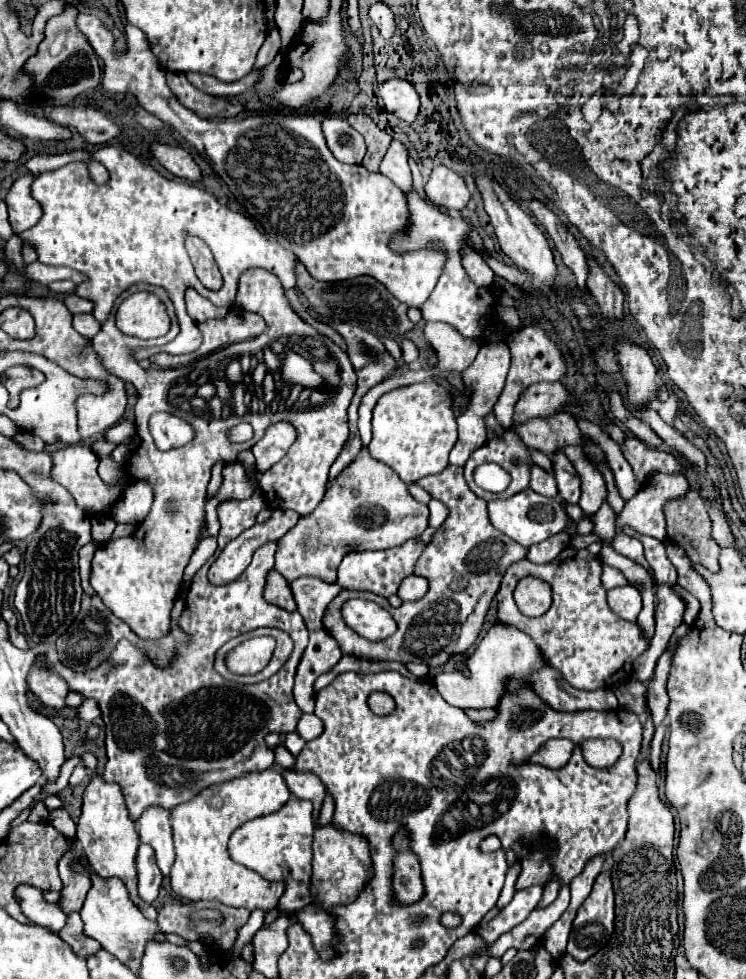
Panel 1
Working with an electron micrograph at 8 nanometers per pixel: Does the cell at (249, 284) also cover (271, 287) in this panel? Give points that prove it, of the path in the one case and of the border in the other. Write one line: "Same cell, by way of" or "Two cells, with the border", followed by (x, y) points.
Same cell, by way of (263, 276)

